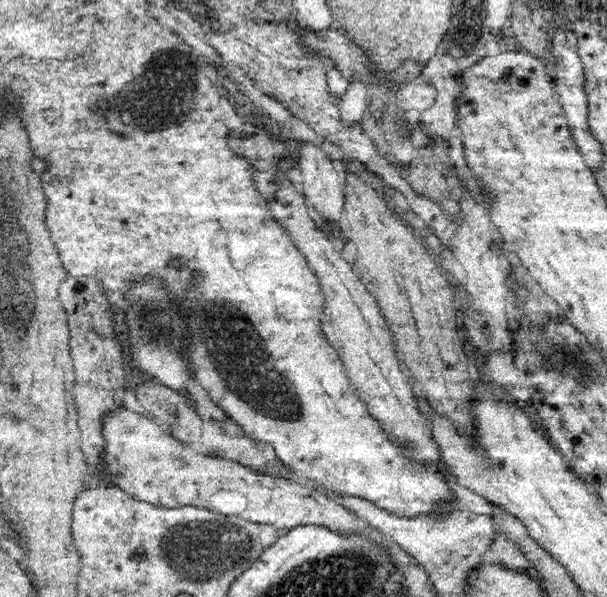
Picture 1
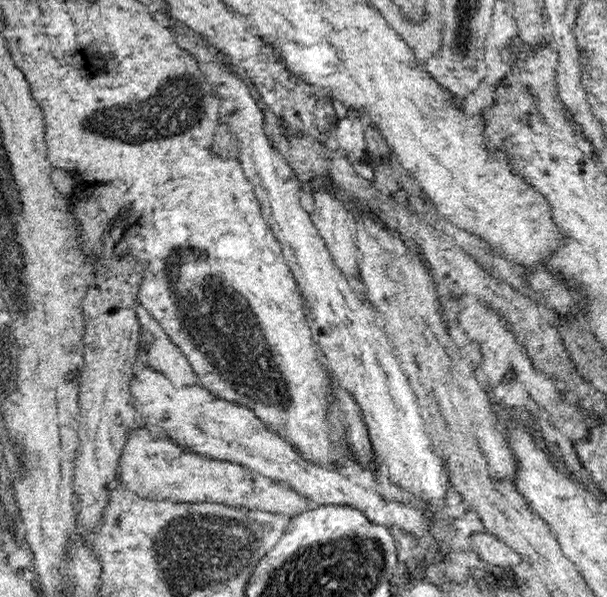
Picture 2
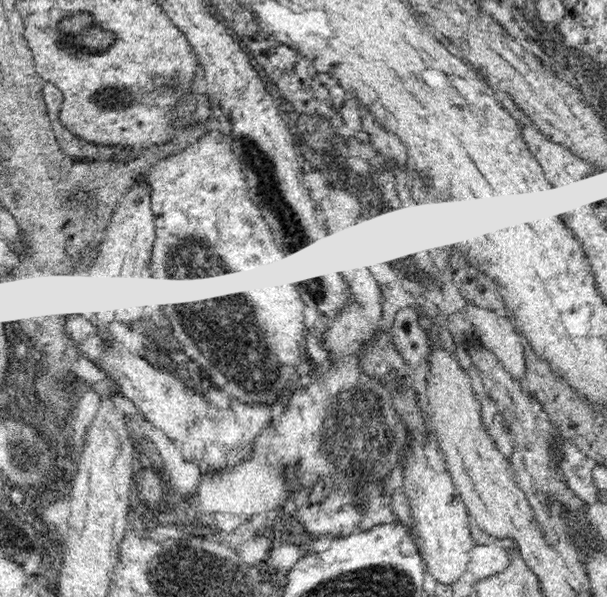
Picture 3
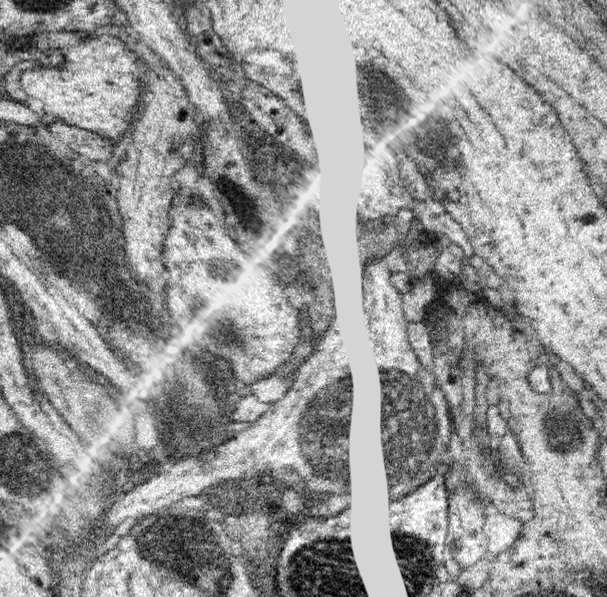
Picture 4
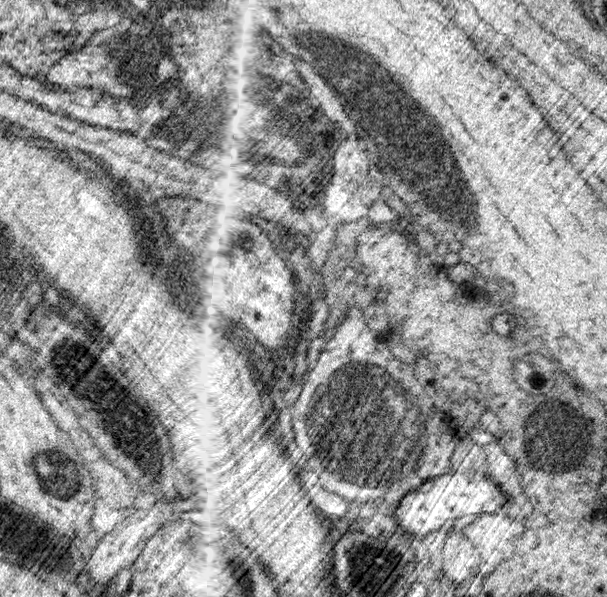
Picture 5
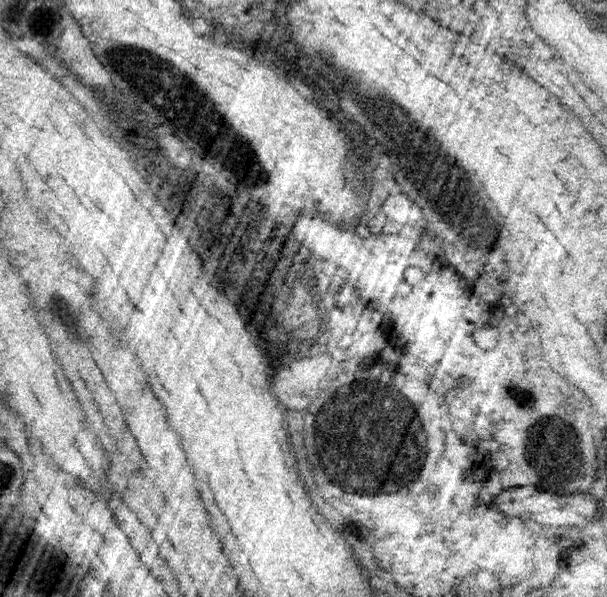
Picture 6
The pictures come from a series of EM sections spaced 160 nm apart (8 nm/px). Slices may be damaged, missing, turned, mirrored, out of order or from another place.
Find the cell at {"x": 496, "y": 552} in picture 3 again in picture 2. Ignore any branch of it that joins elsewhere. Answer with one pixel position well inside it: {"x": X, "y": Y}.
{"x": 494, "y": 553}

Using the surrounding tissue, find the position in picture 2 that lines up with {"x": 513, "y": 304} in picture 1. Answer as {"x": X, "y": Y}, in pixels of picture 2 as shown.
{"x": 516, "y": 299}

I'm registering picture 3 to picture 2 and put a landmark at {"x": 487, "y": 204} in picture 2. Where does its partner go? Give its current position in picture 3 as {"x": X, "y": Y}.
{"x": 480, "y": 178}

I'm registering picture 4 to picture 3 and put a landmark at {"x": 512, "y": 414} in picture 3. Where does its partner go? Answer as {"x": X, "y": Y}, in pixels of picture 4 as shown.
{"x": 527, "y": 396}

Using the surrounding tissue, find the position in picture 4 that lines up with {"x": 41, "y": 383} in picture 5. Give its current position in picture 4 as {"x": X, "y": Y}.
{"x": 26, "y": 393}

